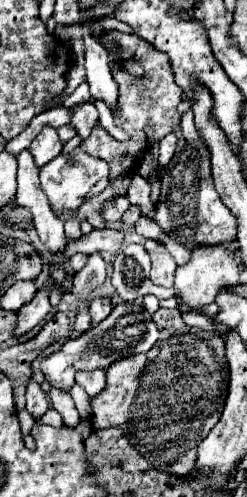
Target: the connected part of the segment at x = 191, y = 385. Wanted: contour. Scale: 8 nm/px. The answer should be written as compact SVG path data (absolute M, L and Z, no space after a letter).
M178 308L164 310L152 314L152 320L160 326L162 334L152 352L144 356L122 358L116 364L106 368L106 388L100 396L90 398L92 430L102 428L120 428L126 438L132 438L132 446L146 456L148 464L152 464L160 472L184 476L194 470L196 448L210 432L210 428L218 422L224 406L224 398L228 392L228 364L224 358L224 338L220 334L228 334L226 326L218 326L218 334L202 332L198 328L190 328L184 324Z

